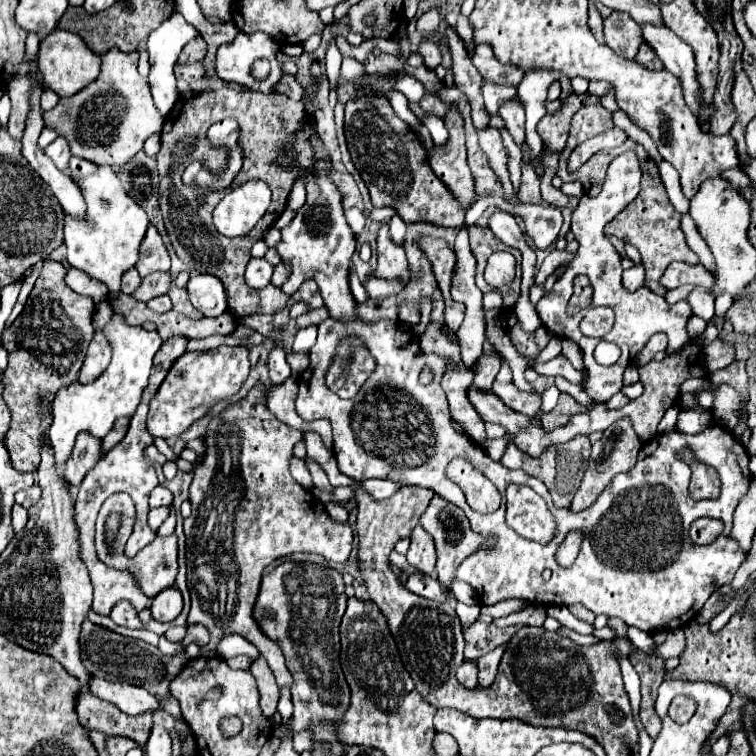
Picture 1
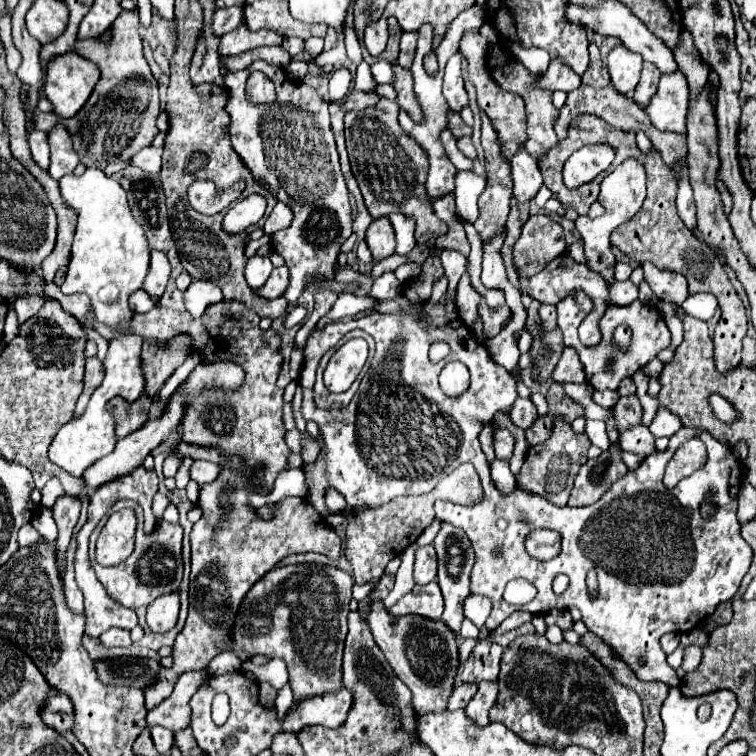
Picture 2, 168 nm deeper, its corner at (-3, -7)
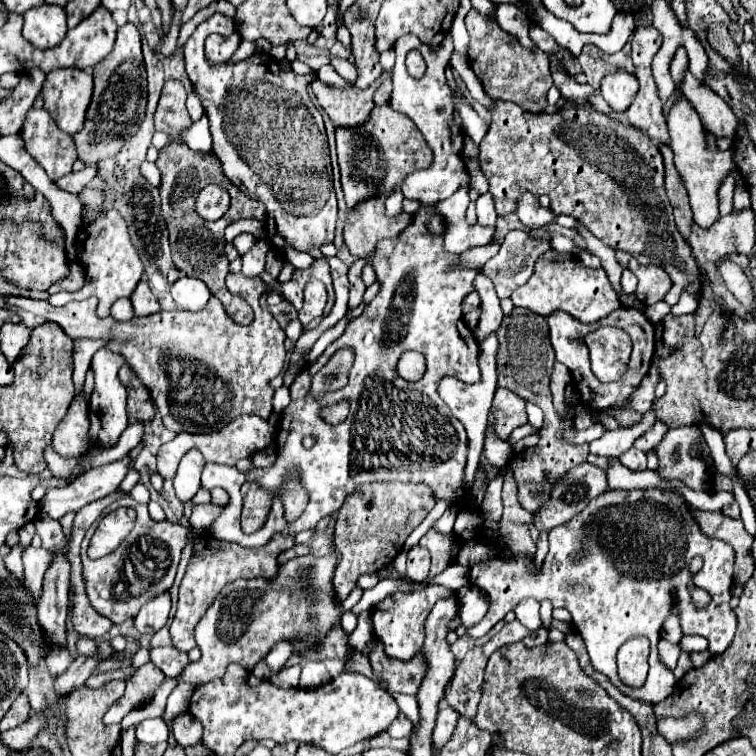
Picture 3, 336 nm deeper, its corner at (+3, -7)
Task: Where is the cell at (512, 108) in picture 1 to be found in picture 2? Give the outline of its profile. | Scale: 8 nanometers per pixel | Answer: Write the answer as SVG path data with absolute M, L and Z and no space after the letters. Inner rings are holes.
M518 150L516 158L512 158L512 178L514 178L514 196L520 202L532 200L540 190L542 174L536 166L536 160L526 150Z

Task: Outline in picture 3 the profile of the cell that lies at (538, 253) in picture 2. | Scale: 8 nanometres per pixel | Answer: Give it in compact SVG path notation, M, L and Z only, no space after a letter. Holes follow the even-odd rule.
M512 230L498 254L492 256L482 268L482 272L494 282L498 298L510 298L516 288L526 284L532 276L534 262L548 248L548 242L534 242L526 232Z

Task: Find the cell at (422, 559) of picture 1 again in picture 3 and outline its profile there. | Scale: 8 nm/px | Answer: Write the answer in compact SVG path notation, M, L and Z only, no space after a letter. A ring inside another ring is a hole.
M414 546L408 554L406 576L414 582L422 582L428 578L428 570L430 570L430 552L422 546Z

